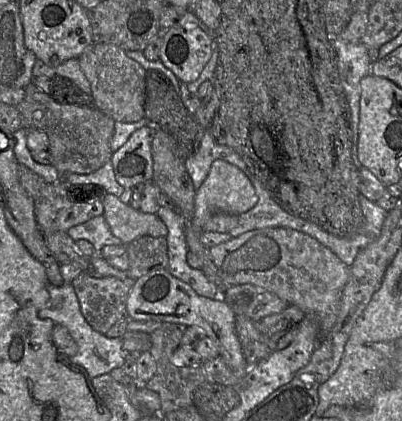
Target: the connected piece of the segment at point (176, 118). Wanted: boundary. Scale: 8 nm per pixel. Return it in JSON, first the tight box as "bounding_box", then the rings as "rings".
{"bounding_box":[144,70,207,161],"rings":[[[148,70],[145,74],[144,118],[160,126],[170,135],[178,148],[178,155],[186,161],[197,153],[207,128],[202,127],[185,107],[171,81],[160,71]]]}

